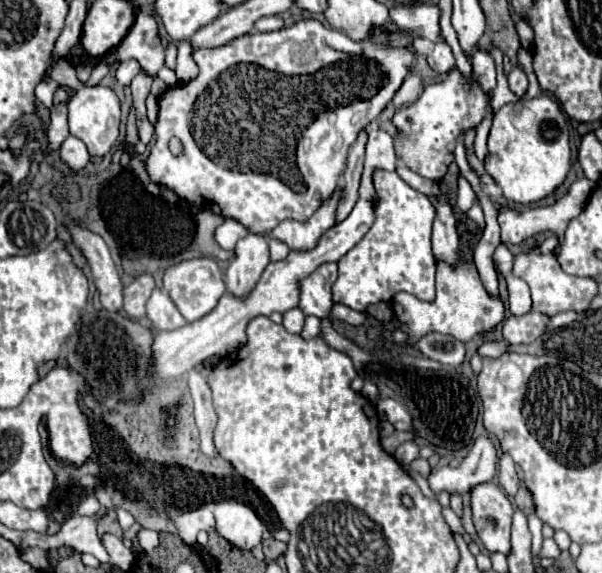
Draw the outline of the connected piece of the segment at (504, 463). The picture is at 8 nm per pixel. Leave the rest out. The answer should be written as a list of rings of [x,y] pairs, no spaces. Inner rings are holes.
[[[507,453],[501,455],[501,459],[499,459],[499,485],[505,489],[505,493],[509,497],[515,497],[515,493],[519,489],[515,463],[513,463],[513,459]]]

